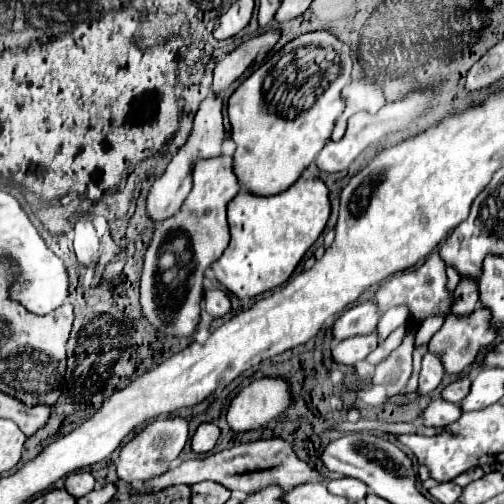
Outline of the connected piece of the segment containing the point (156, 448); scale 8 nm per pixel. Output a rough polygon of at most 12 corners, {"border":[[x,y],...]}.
{"border":[[158,416],[118,456],[128,484],[168,470],[188,440],[188,420]]}

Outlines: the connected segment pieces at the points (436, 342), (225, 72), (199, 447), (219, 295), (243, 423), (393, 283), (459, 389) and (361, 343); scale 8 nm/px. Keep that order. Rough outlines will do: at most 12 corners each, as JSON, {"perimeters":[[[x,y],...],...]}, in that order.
{"perimeters":[[[490,312],[450,314],[430,340],[446,374],[460,374],[494,342]],[[278,30],[242,42],[214,68],[220,96],[254,62],[274,48]],[[212,422],[200,424],[192,436],[194,452],[210,452],[220,428]],[[204,290],[212,318],[230,312],[230,298],[222,290]],[[256,378],[232,398],[234,434],[258,430],[292,402],[290,380]],[[430,254],[416,270],[384,282],[380,312],[406,304],[412,326],[448,314],[446,264]],[[468,376],[450,382],[442,398],[462,402],[470,392]],[[378,334],[346,338],[334,346],[338,364],[356,364],[378,346]]]}

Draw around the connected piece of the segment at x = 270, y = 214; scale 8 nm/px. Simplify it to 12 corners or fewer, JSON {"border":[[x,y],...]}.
{"border":[[300,176],[274,196],[238,192],[212,264],[238,298],[282,286],[330,216]]}

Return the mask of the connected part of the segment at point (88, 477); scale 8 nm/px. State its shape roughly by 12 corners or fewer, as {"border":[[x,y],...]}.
{"border":[[86,470],[64,480],[72,496],[80,498],[94,488],[94,476]]}

